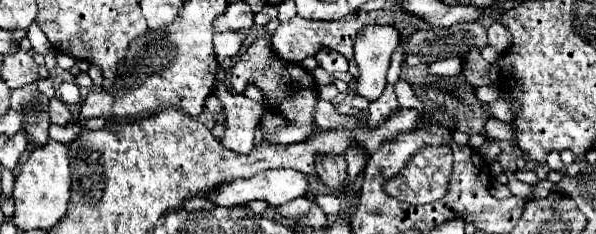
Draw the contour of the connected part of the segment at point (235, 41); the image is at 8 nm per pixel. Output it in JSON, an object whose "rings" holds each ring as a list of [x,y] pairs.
{"rings":[[[244,30],[230,31],[214,36],[214,50],[219,64],[228,57],[234,57],[244,41]]]}

